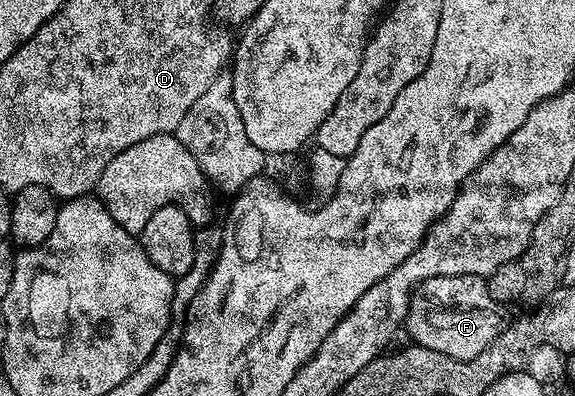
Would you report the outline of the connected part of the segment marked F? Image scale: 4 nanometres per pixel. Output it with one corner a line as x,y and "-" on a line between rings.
476,275
438,276
420,285
410,299
405,332
417,345
452,359
474,359
508,327
501,304
490,296
487,280

